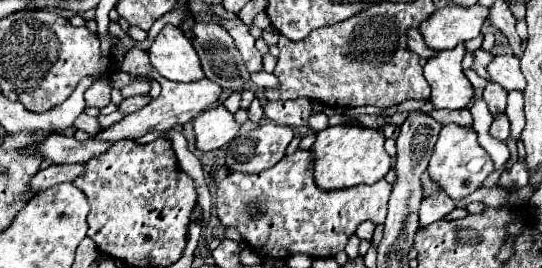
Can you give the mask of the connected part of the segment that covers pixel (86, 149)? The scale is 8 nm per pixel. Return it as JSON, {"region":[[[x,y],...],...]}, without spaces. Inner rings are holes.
{"region":[[[50,134],[40,146],[28,148],[28,152],[42,152],[44,158],[54,160],[54,164],[74,164],[80,162],[84,164],[90,158],[96,158],[104,154],[114,142],[108,140],[96,140],[88,138],[84,142],[78,142],[76,138],[68,138],[62,134]]]}

